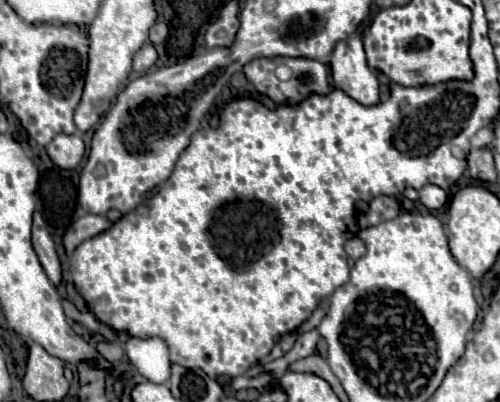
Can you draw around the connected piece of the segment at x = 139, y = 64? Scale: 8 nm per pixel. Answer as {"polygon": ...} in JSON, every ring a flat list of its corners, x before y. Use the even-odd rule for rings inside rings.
{"polygon":[[145,43,145,45,137,51,137,55,135,55,135,59,133,59,133,71,145,73,149,67,155,65,155,61,157,61,157,51,155,51,155,47,153,47,151,43]]}

